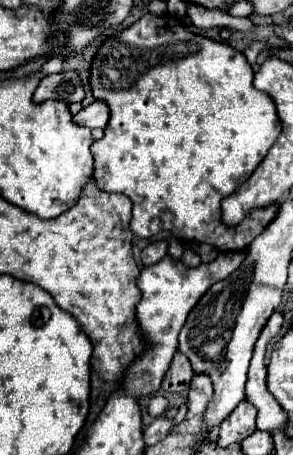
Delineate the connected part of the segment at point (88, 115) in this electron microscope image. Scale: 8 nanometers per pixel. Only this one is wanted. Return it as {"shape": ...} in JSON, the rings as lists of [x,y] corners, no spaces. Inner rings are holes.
{"shape":[[[93,101],[91,105],[83,107],[83,109],[73,117],[73,121],[75,121],[77,125],[85,125],[85,127],[91,127],[91,129],[95,129],[95,127],[105,129],[105,125],[107,125],[107,121],[109,121],[109,107],[107,107],[107,103],[103,103],[103,101]]]}

